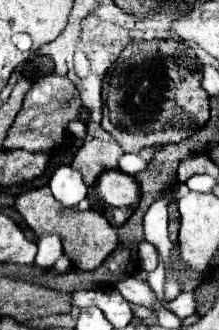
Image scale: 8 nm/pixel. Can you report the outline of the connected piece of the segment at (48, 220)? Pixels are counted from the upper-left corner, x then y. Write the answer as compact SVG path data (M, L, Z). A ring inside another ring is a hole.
M48 186L38 188L38 190L30 190L22 196L18 196L16 200L16 210L24 216L26 224L36 232L36 234L48 234L54 232L58 236L62 236L64 240L64 254L70 258L70 262L78 268L78 270L96 270L102 260L106 260L118 246L118 234L116 228L110 226L110 222L92 210L86 212L74 212L74 210L66 210L62 208Z

